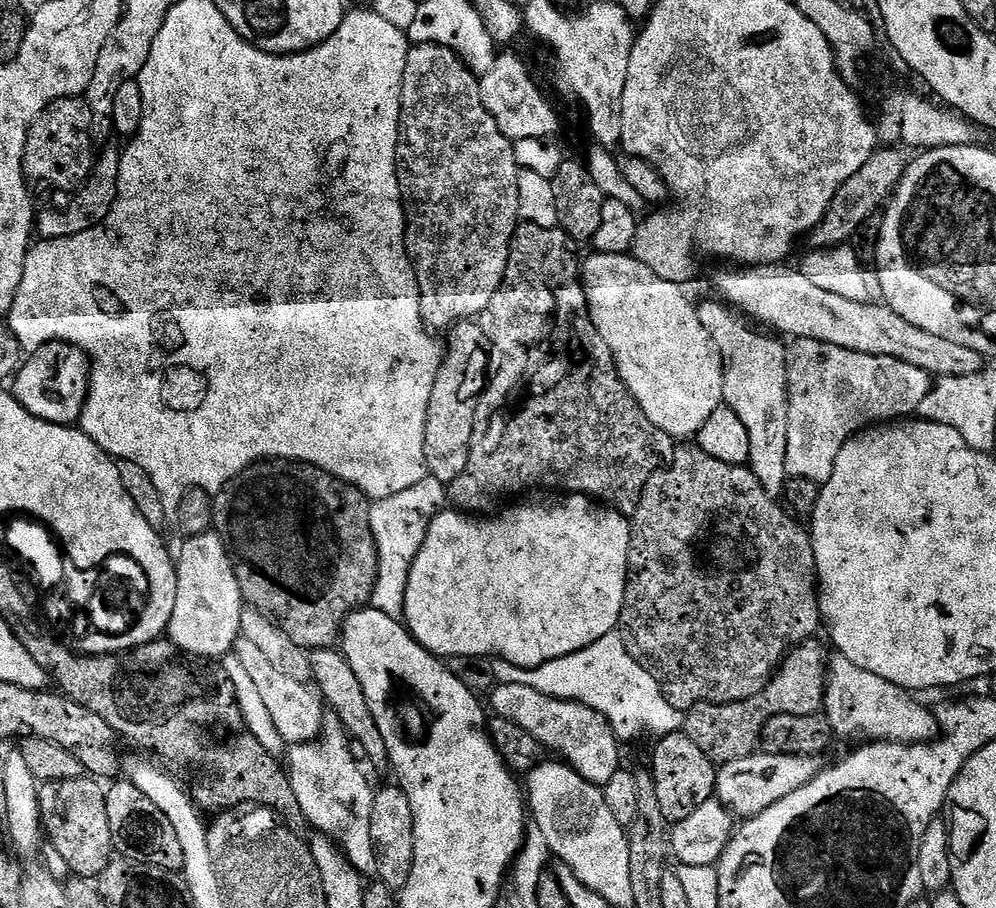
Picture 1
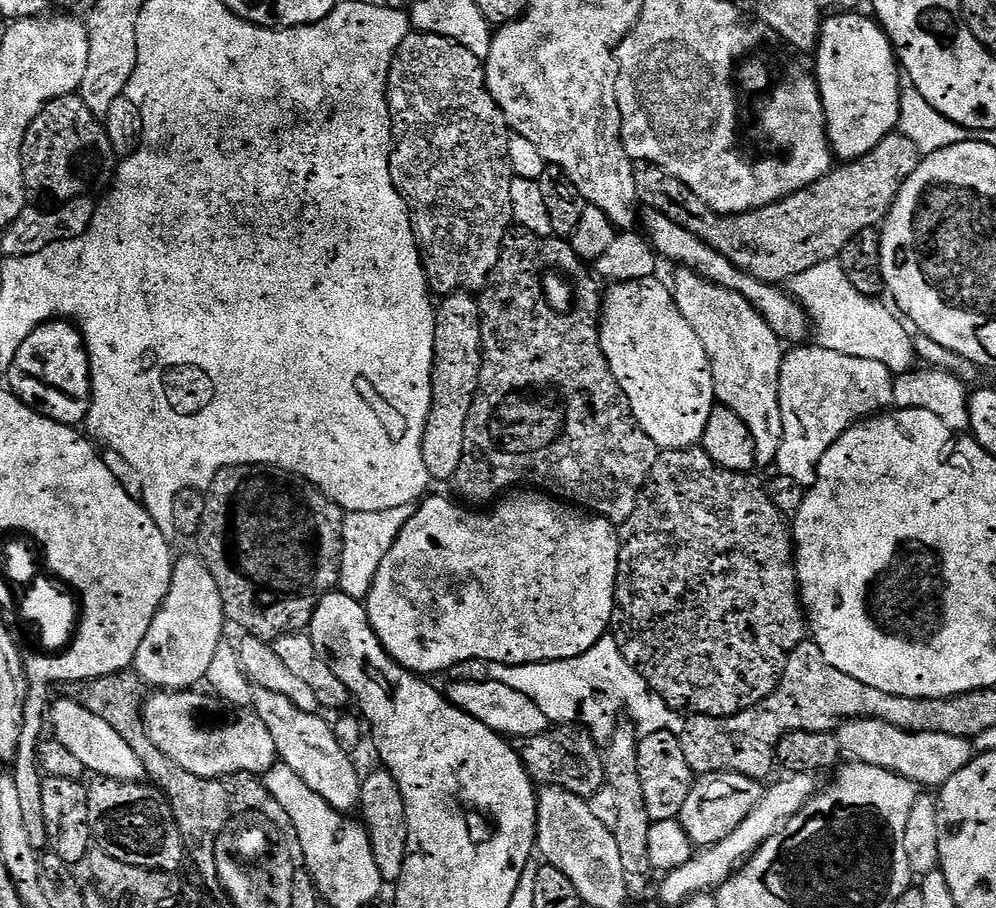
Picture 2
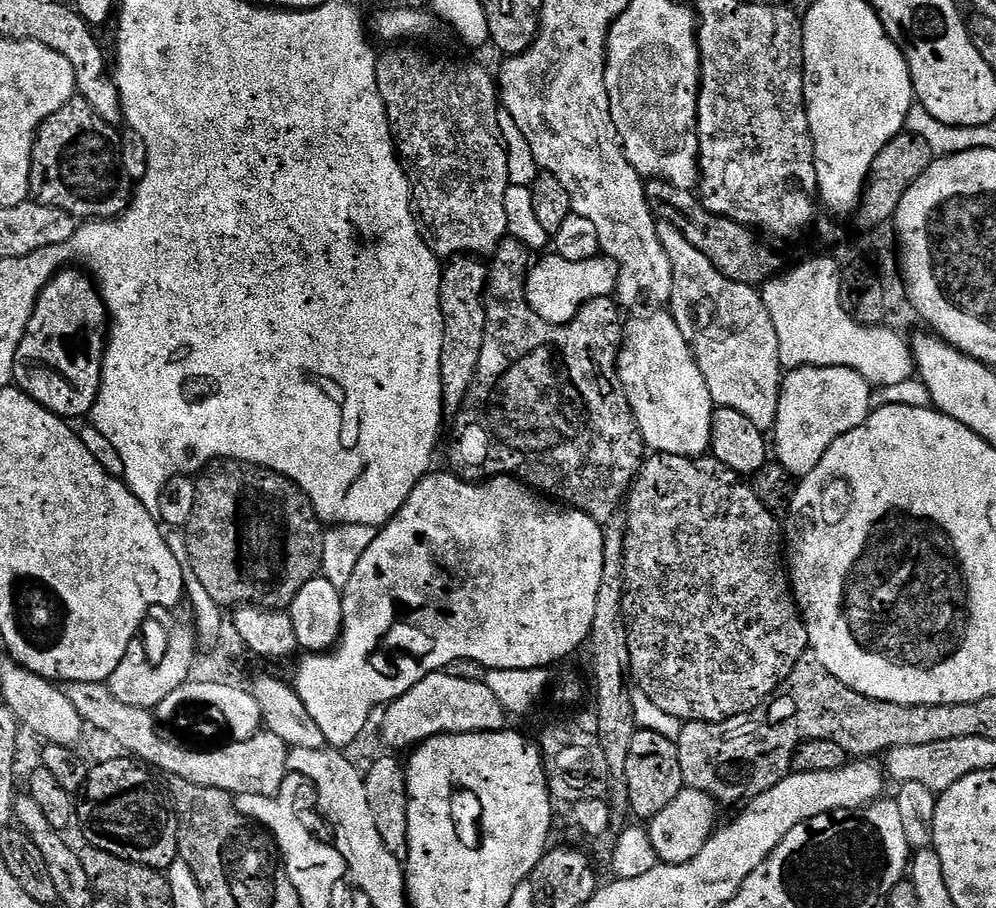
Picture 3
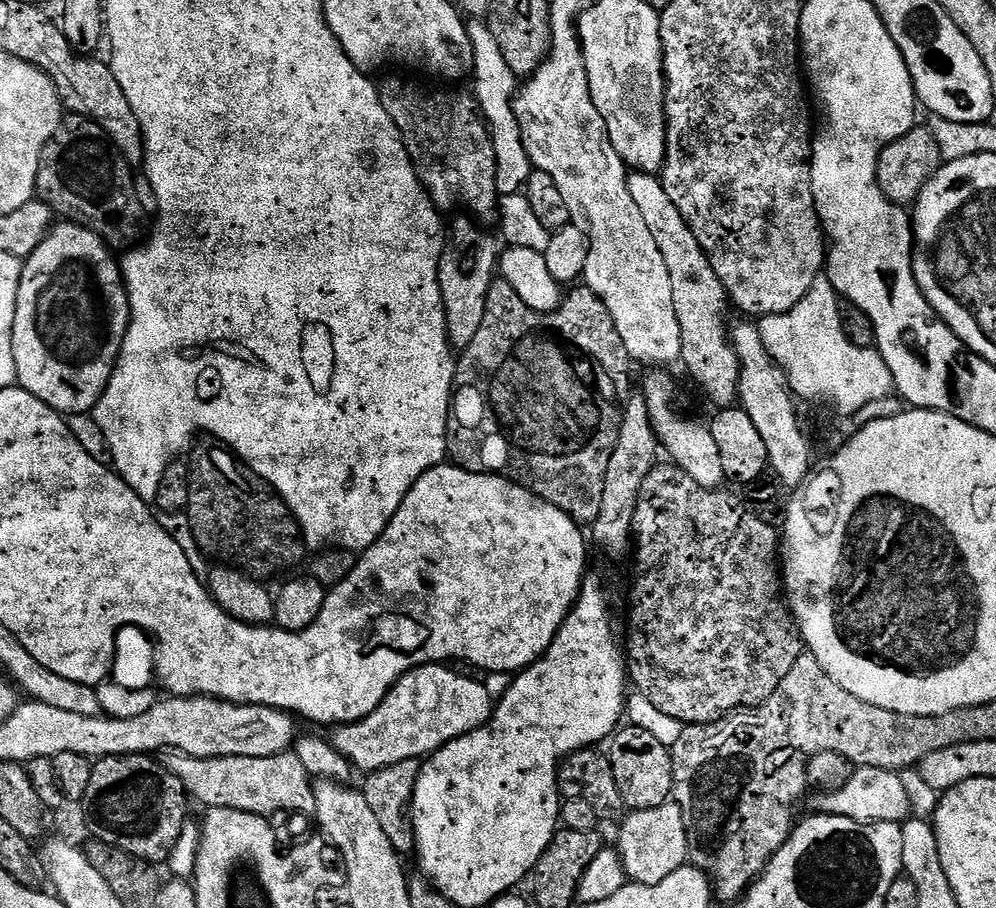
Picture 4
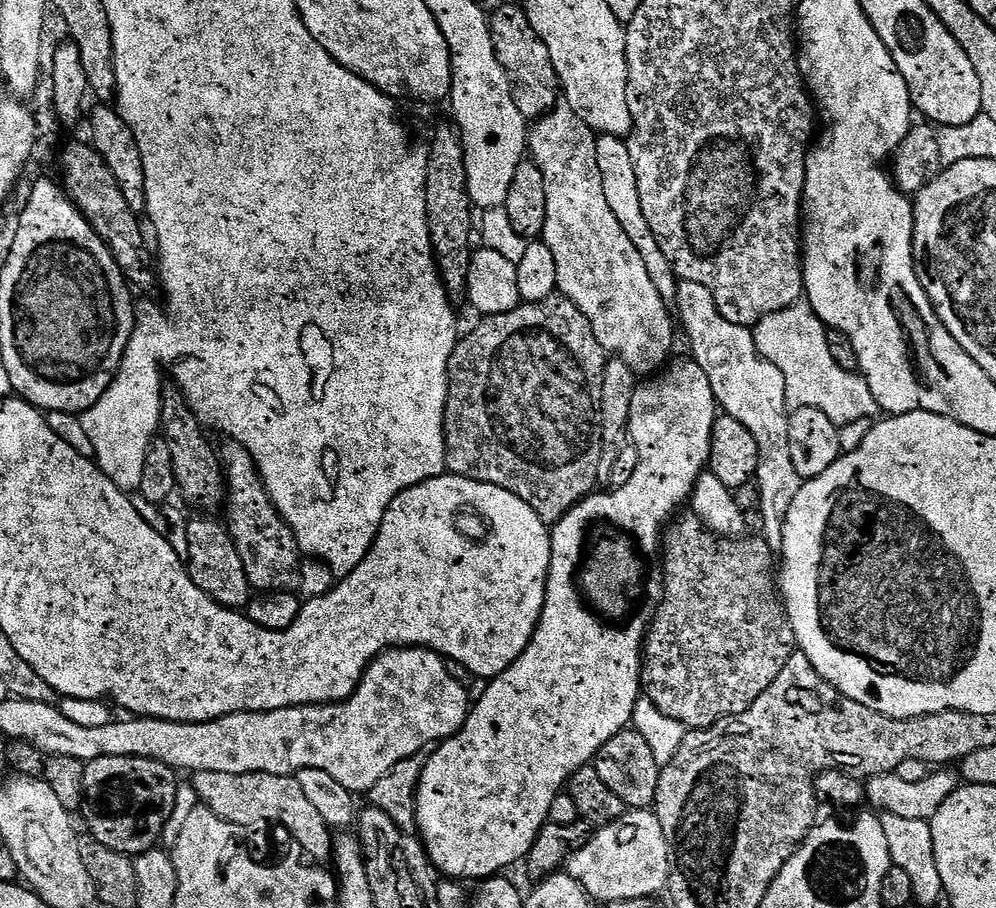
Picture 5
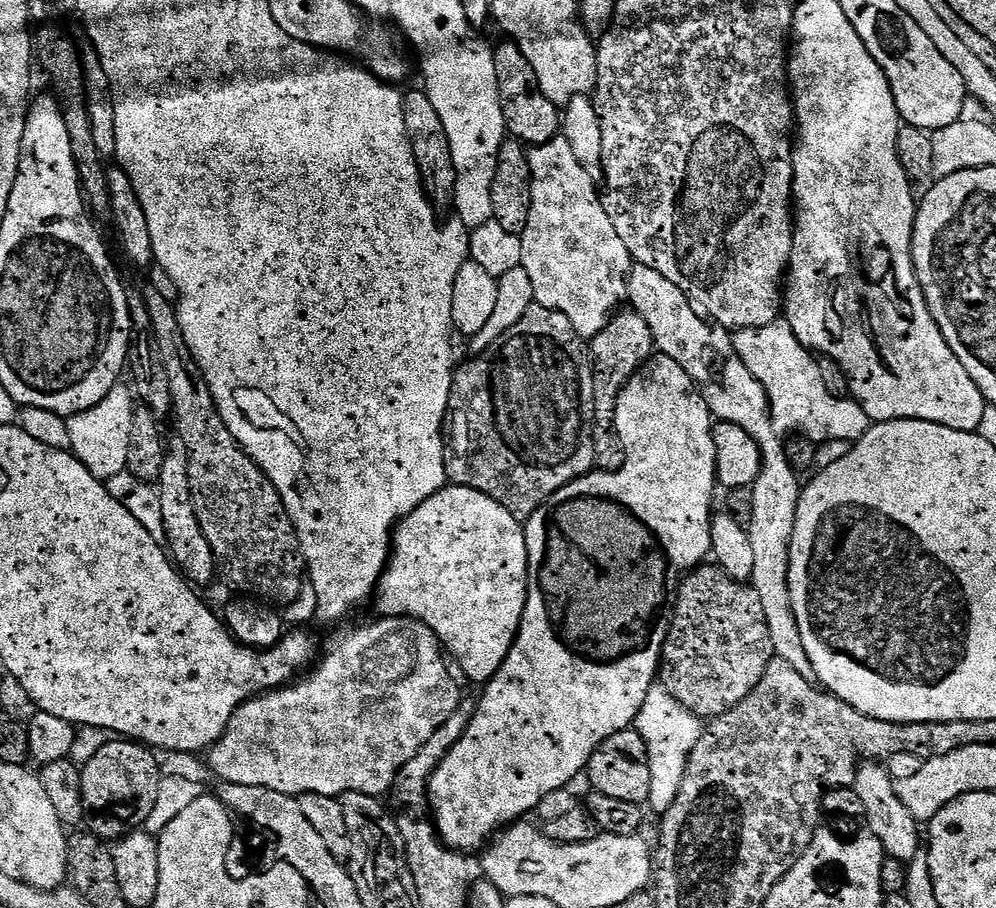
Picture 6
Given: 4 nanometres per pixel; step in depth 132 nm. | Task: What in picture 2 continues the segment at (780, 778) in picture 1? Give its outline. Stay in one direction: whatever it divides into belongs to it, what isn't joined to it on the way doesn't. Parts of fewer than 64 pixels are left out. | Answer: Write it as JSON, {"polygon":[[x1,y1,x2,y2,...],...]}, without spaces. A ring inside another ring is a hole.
{"polygon":[[706,773,693,783,692,792,682,806,678,821,693,845,711,846,734,834,734,830,742,826,745,818,759,807,765,793,766,788,761,781,752,780,742,774]]}

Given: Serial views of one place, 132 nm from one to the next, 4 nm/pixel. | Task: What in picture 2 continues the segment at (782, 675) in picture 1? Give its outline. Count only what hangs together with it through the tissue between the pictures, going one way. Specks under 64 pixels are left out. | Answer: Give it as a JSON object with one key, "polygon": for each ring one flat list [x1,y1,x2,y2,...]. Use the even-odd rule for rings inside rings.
{"polygon":[[813,640,800,643,788,660,787,671,768,702,748,708,737,715,710,716,698,715,689,717,680,732,680,744,686,762,695,775,706,773,738,773,752,780,765,781,773,768,777,765,777,747,782,737,787,733,808,732,822,733,835,731,845,720,851,719,878,719,890,722,899,729,914,733,934,733,932,728,932,712,928,712,928,704,936,704,934,699,906,698,904,695,886,694,884,690,874,690,872,686,862,683,856,678,842,674,836,667,831,667,825,661,820,647]]}

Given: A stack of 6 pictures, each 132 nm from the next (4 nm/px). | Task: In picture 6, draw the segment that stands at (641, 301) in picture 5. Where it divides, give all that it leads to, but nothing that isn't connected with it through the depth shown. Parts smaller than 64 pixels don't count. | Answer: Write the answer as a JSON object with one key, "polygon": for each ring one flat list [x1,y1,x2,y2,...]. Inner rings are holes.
{"polygon":[[561,134,550,142,535,145,529,151,528,161,532,171,532,217,522,234,522,266,530,274,536,291,536,304,566,314,579,336,597,336,621,307,619,304,629,299,629,277,634,267,632,255,626,242,622,242,618,236,610,214,606,214,601,189,596,189,592,181,593,173,582,162,578,162,578,154,574,154,574,146,567,136]]}

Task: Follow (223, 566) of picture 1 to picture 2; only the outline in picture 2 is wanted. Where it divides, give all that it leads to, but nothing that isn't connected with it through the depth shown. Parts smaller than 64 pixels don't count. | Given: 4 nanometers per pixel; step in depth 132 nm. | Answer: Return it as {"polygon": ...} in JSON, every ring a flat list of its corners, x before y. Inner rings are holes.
{"polygon":[[199,555,184,556,172,572,168,595,152,620,150,630,138,646,135,673,149,687,165,691,183,691,208,677,215,652,225,639,223,595,214,575]]}

